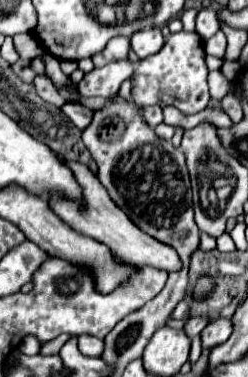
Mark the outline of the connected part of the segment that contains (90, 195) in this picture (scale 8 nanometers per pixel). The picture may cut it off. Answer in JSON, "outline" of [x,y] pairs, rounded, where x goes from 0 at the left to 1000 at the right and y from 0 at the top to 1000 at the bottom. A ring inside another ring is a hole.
{"outline":[[[278,427],[278,443],[294,448],[319,491],[335,496],[335,517],[343,517],[343,538],[351,538],[351,554],[343,560],[319,560],[302,538],[286,533],[262,533],[254,523],[230,523],[206,533],[214,544],[214,560],[294,607],[310,607],[327,623],[359,623],[375,629],[383,639],[407,639],[423,650],[440,650],[448,671],[520,698],[520,703],[544,703],[544,708],[625,708],[625,714],[649,714],[649,719],[673,719],[673,724],[698,724],[714,714],[730,714],[730,682],[714,682],[714,666],[690,655],[690,650],[665,650],[649,639],[633,639],[625,629],[601,629],[593,618],[577,618],[504,565],[496,554],[480,554],[431,501],[407,491],[407,480],[391,480],[391,469],[327,432],[302,432],[302,427]]]}

